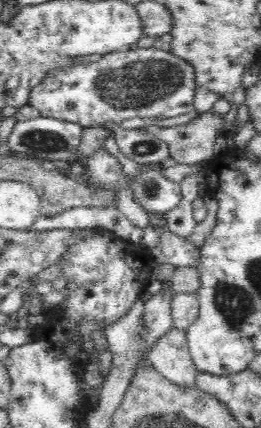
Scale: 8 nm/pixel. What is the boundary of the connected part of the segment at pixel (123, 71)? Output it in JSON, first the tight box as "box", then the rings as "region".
{"box":[29,48,195,128],"region":[[[131,48],[131,50],[117,50],[105,54],[101,64],[91,66],[99,70],[63,70],[54,73],[43,80],[39,86],[31,90],[29,104],[37,109],[45,118],[54,118],[69,122],[78,122],[86,127],[96,126],[105,128],[107,122],[120,124],[133,118],[149,118],[151,122],[163,122],[167,118],[175,118],[180,114],[192,112],[195,83],[193,69],[187,63],[173,56],[166,48]]]}

